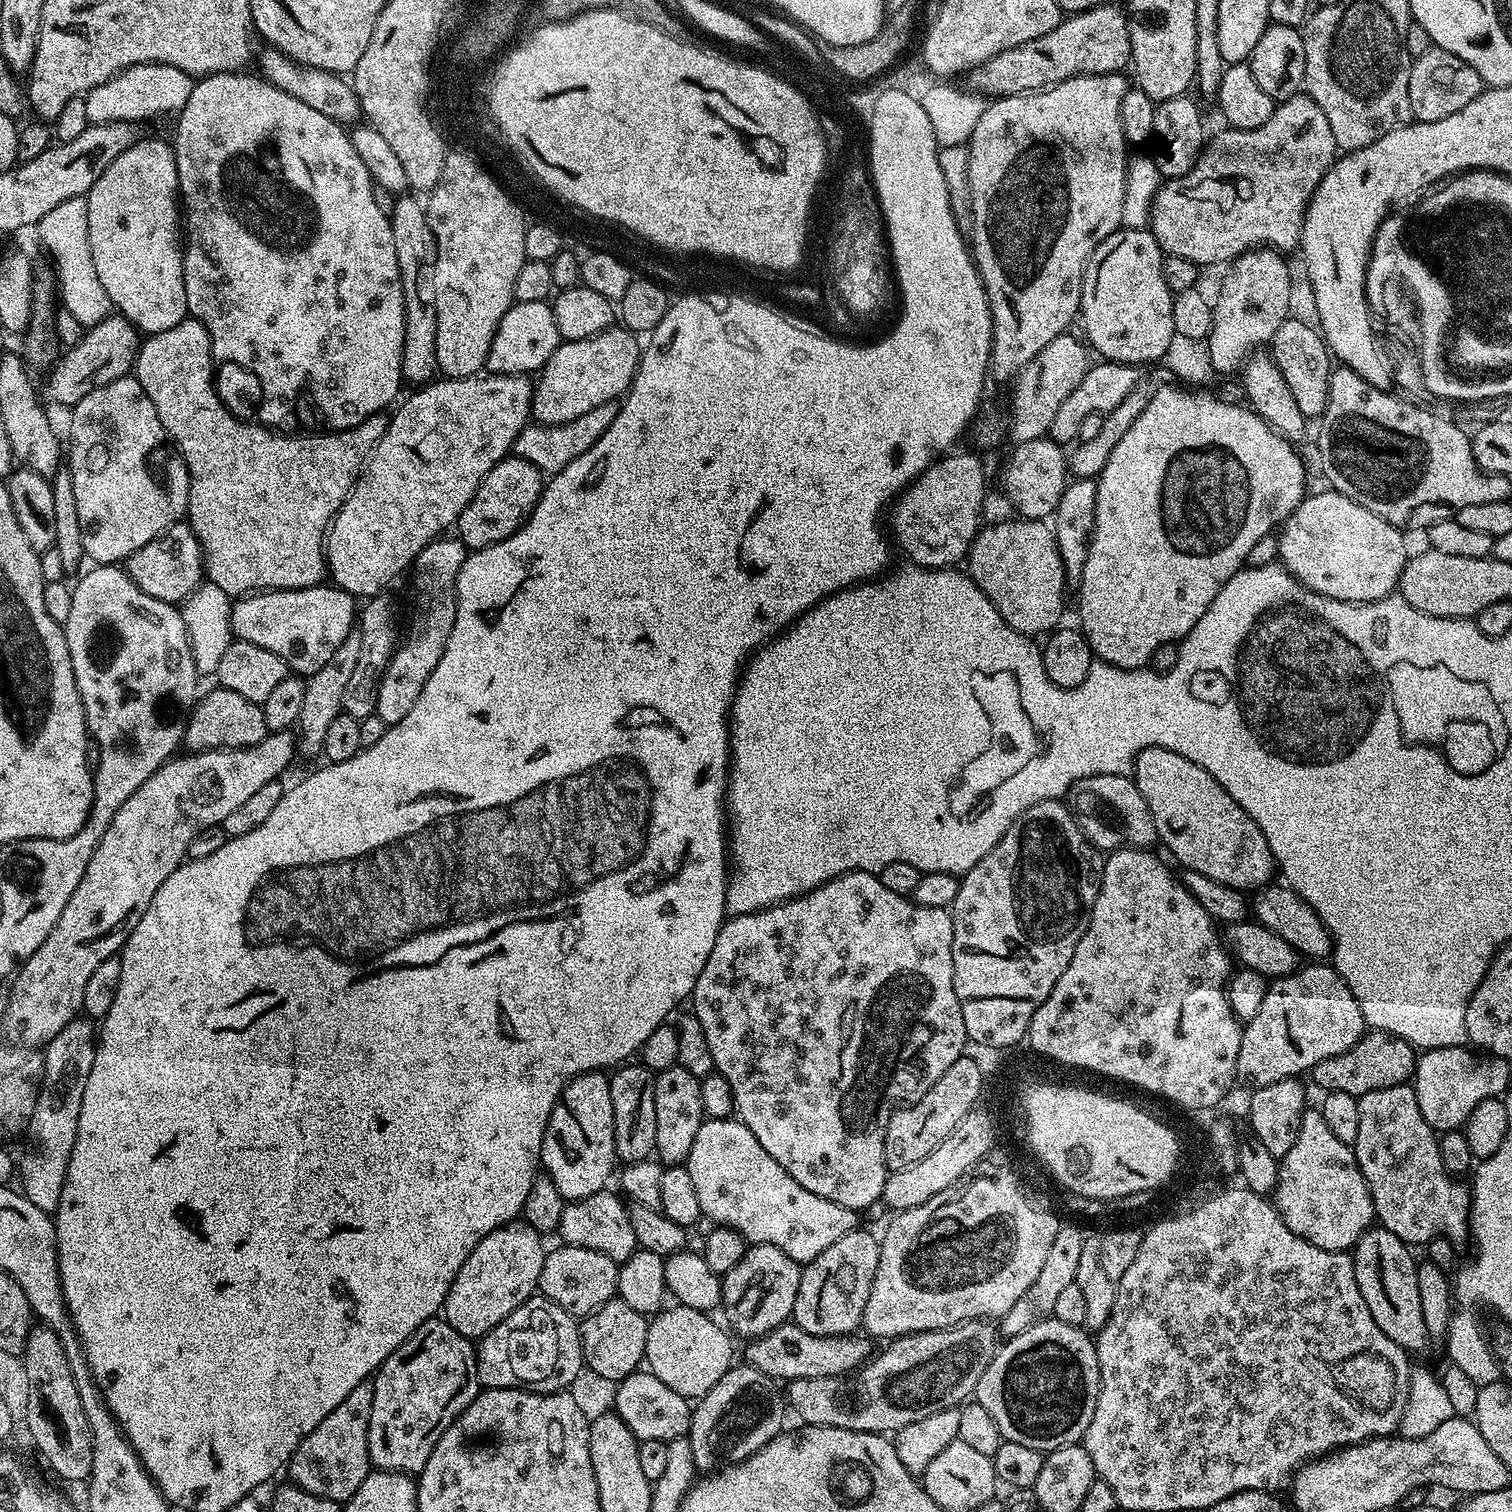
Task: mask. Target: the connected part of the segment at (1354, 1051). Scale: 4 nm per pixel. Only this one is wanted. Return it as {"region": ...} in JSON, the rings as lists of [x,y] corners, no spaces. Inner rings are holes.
{"region":[[[1368,1030],[1357,1044],[1350,1046],[1350,1050],[1346,1050],[1334,1058],[1326,1058],[1322,1062],[1318,1062],[1318,1066],[1312,1068],[1310,1079],[1318,1087],[1324,1088],[1325,1093],[1341,1092],[1359,1098],[1362,1094],[1370,1094],[1370,1090],[1386,1090],[1390,1086],[1409,1083],[1416,1073],[1417,1057],[1417,1049],[1413,1048],[1411,1044],[1407,1044],[1402,1038],[1392,1036],[1389,1032]]]}

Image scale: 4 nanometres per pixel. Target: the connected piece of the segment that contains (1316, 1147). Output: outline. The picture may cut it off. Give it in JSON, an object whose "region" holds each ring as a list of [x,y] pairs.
{"region":[[[1319,1110],[1305,1111],[1298,1138],[1290,1148],[1290,1154],[1283,1156],[1279,1165],[1280,1173],[1274,1193],[1276,1211],[1280,1213],[1282,1222],[1286,1222],[1286,1226],[1290,1226],[1290,1230],[1294,1230],[1294,1234],[1298,1234],[1306,1242],[1322,1250],[1348,1252],[1356,1247],[1358,1238],[1362,1238],[1362,1234],[1373,1227],[1376,1207],[1366,1186],[1366,1178],[1362,1178],[1353,1145],[1338,1142],[1338,1138],[1334,1138],[1330,1126],[1326,1126],[1326,1118]]]}

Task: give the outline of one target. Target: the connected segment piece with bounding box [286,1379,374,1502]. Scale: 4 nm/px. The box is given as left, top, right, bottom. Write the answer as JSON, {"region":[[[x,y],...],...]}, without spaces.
{"region":[[[363,1380],[294,1450],[291,1460],[286,1465],[287,1479],[310,1494],[318,1494],[322,1498],[330,1498],[337,1502],[350,1499],[354,1490],[362,1486],[369,1474],[368,1427],[370,1426],[370,1410],[374,1406],[374,1390],[372,1380]]]}

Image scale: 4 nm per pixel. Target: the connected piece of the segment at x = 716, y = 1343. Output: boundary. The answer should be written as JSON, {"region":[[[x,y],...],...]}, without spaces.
{"region":[[[683,1306],[671,1307],[656,1312],[648,1320],[644,1351],[647,1371],[666,1382],[670,1390],[678,1390],[678,1394],[689,1398],[705,1396],[714,1386],[714,1382],[718,1382],[718,1378],[722,1378],[722,1374],[733,1367],[733,1337],[723,1327],[720,1329],[707,1312]]]}

